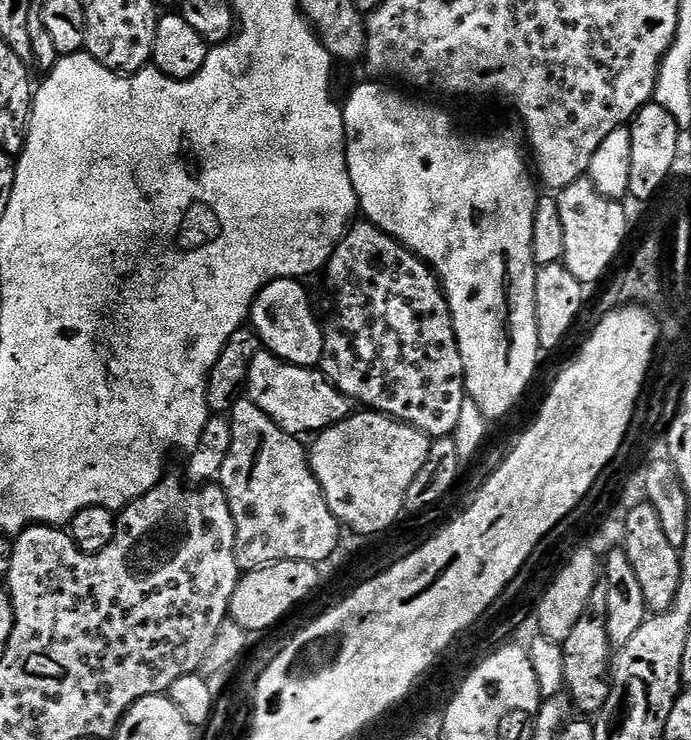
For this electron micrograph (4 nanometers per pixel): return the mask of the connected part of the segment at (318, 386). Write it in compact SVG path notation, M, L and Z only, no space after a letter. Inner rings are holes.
M267 350L254 354L254 362L250 362L246 399L258 406L258 410L262 410L262 414L266 414L266 418L274 421L281 430L297 438L304 438L307 432L319 434L325 428L333 428L354 408L353 401L343 396L323 372L294 366Z

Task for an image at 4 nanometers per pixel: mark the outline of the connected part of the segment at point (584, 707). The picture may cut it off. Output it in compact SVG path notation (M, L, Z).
M604 578L597 579L594 590L578 618L574 622L574 630L562 642L564 649L564 687L572 697L573 705L584 714L598 714L606 702L612 689L612 661L614 649L607 634L607 582Z

